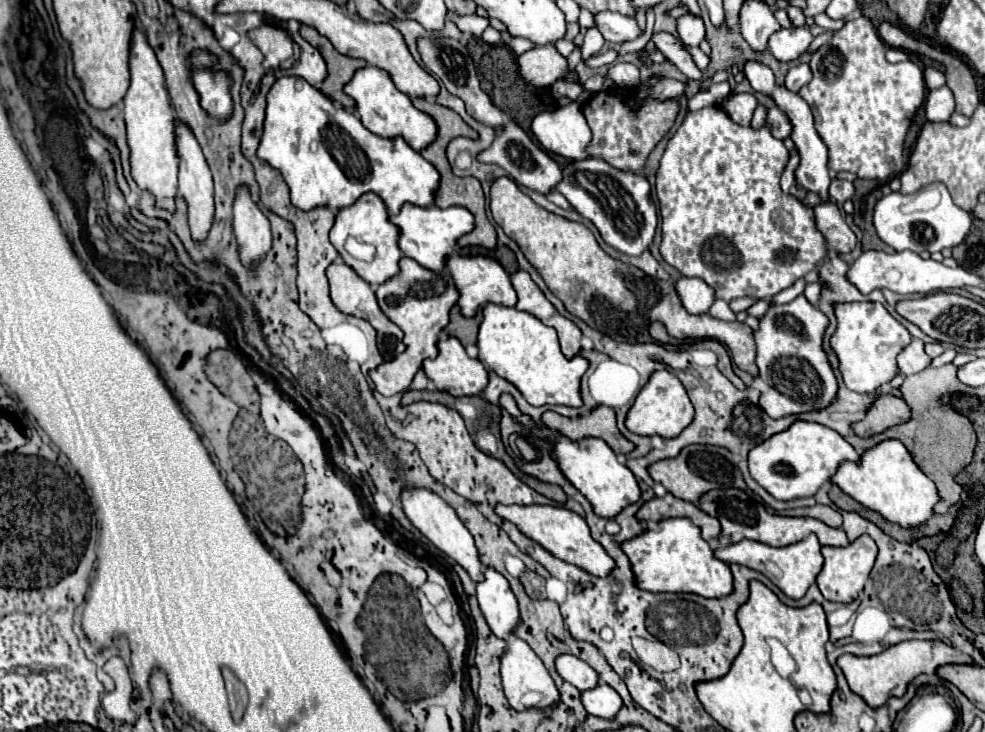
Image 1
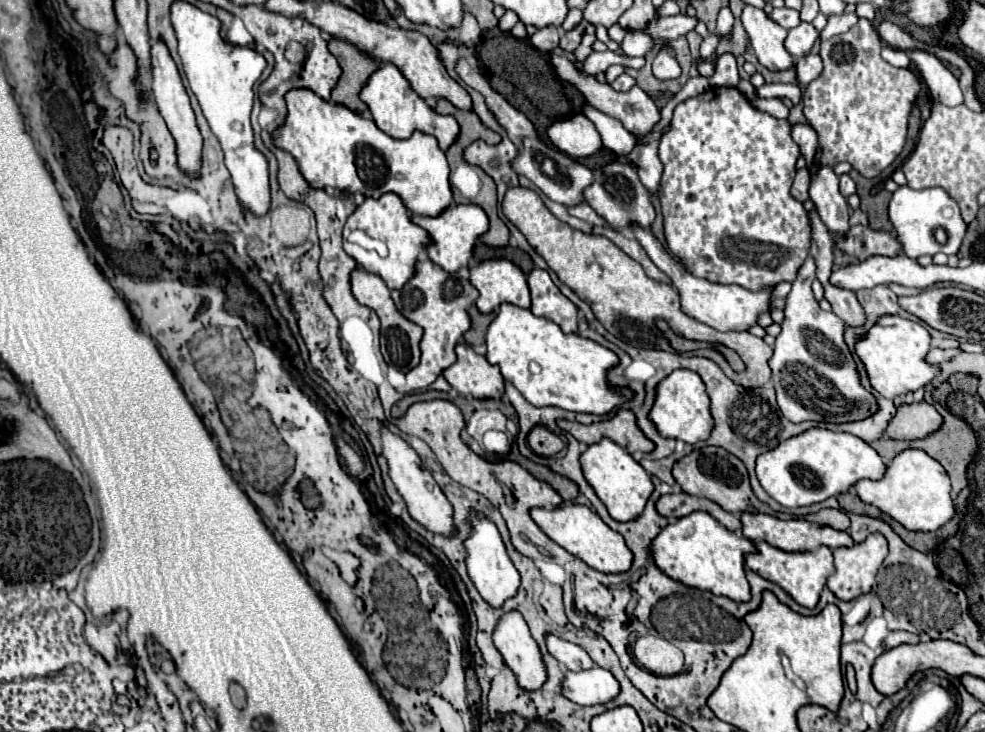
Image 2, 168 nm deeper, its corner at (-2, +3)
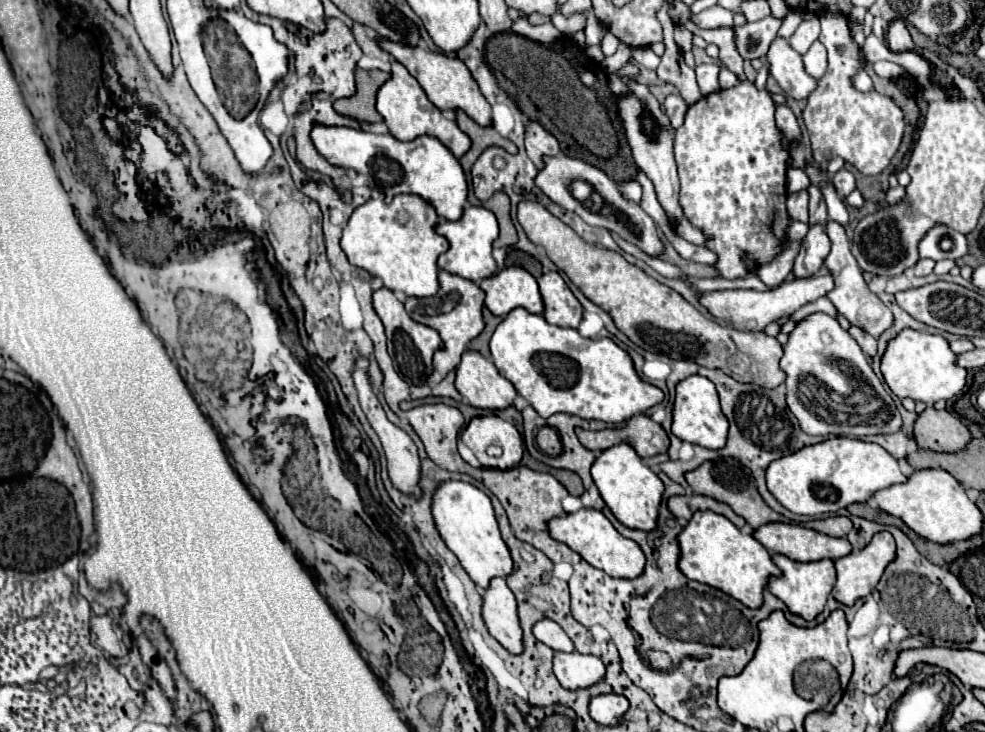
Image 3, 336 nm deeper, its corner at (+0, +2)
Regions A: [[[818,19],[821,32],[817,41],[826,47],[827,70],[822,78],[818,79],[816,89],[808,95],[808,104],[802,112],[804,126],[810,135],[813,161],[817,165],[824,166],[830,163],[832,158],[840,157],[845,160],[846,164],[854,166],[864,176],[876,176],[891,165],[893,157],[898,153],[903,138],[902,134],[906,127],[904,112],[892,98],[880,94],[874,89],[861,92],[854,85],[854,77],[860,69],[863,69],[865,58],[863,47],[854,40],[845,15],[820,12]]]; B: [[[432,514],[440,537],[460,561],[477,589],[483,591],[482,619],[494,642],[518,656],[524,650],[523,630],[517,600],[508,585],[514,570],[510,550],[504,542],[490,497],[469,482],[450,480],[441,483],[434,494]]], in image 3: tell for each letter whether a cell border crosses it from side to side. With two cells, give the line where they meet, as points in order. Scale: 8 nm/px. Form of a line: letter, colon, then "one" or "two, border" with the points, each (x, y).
A: one
B: two, border (507, 580), (504, 577), (494, 577), (483, 591)

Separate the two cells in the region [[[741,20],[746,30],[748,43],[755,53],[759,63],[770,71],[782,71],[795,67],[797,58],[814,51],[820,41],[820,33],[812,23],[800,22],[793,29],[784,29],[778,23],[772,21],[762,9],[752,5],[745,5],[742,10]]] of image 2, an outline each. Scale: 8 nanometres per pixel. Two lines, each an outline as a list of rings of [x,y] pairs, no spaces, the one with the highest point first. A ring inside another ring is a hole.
[[[745,5],[741,20],[748,43],[759,63],[770,71],[782,71],[795,67],[797,58],[785,48],[788,30],[772,21],[762,9]]]
[[[800,22],[800,25],[788,30],[785,38],[785,48],[793,57],[799,58],[814,51],[818,41],[820,41],[820,33],[814,25]]]

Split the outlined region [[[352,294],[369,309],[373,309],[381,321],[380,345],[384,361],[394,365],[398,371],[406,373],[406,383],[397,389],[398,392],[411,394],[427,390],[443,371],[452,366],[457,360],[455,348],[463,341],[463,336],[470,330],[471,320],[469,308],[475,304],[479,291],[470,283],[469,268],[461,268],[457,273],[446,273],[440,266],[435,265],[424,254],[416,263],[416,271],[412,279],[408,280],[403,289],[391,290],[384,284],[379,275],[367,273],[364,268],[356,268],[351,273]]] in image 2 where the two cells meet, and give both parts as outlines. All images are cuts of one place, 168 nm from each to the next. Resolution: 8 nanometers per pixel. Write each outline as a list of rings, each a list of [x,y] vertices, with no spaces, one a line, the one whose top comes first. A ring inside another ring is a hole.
[[[424,254],[416,263],[416,271],[403,289],[391,290],[398,311],[416,325],[424,329],[420,349],[421,361],[406,374],[406,383],[398,392],[411,394],[427,390],[443,371],[457,360],[455,348],[463,341],[463,336],[470,330],[469,308],[475,304],[479,291],[470,283],[469,268],[461,268],[457,273],[446,273]]]
[[[356,268],[351,273],[351,288],[352,294],[356,299],[369,309],[373,309],[376,316],[381,321],[381,339],[380,345],[384,361],[389,365],[394,365],[398,371],[402,373],[409,373],[421,361],[420,343],[422,336],[424,336],[424,329],[416,323],[412,323],[406,319],[391,297],[391,289],[384,284],[384,280],[379,275],[367,273],[364,268]]]

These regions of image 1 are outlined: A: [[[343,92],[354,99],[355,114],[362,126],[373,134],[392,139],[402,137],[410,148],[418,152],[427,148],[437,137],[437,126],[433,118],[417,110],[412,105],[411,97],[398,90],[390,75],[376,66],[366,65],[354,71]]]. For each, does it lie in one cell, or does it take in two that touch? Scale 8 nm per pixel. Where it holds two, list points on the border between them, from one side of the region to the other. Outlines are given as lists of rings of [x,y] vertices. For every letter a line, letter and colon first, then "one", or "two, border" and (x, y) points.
A: one

